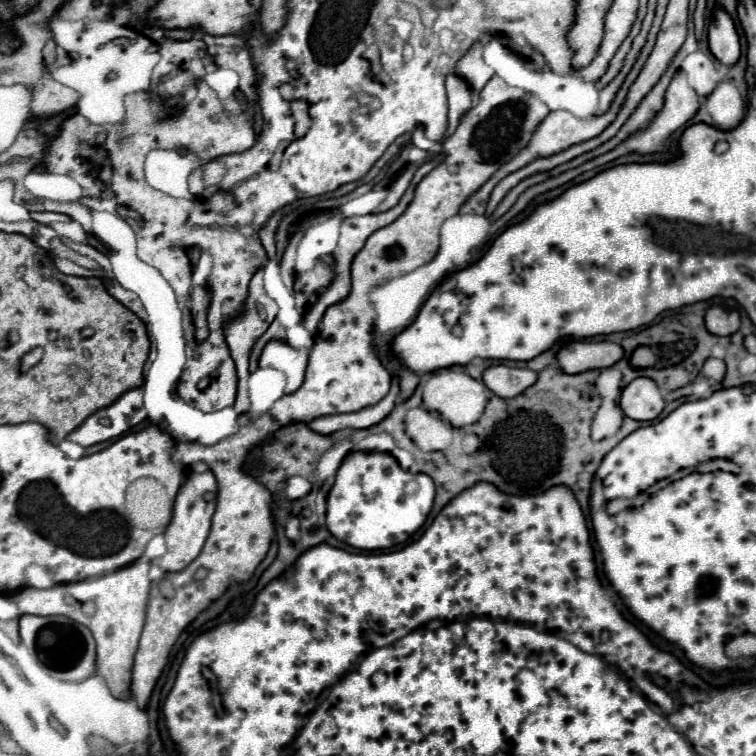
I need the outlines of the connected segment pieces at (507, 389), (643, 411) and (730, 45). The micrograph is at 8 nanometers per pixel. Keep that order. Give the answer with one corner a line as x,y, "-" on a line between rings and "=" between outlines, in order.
492,365
484,371
482,381
484,385
498,397
510,399
520,395
524,389
528,389
536,381
538,373
530,369
518,369
518,367
506,367
506,365
=
638,377
622,391
620,407
630,419
652,421
662,413
664,399
652,379
=
716,7
708,27
708,43
714,57
724,65
734,65
740,57
740,39
732,17
724,7

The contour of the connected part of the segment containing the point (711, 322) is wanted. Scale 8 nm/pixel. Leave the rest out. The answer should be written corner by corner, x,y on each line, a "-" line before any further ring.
712,307
706,313
706,327
714,335
734,335
740,327
738,311
726,311
722,307

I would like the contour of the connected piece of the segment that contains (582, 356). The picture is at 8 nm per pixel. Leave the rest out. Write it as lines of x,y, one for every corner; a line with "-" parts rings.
576,341
576,349
560,349
556,361
564,373
582,373
610,367
620,361
622,355
622,347
610,341

